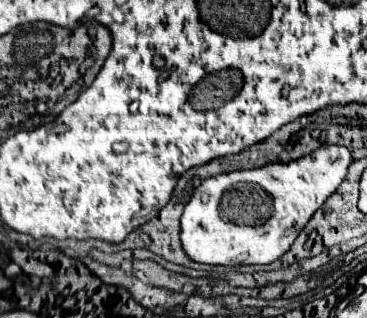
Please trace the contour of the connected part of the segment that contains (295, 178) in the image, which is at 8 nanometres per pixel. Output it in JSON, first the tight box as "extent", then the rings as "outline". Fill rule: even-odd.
{"extent":[181,144,351,264],"outline":[[[333,144],[287,164],[267,164],[203,180],[181,216],[183,250],[191,260],[203,264],[275,262],[291,248],[315,210],[339,188],[349,164],[351,152]]]}

